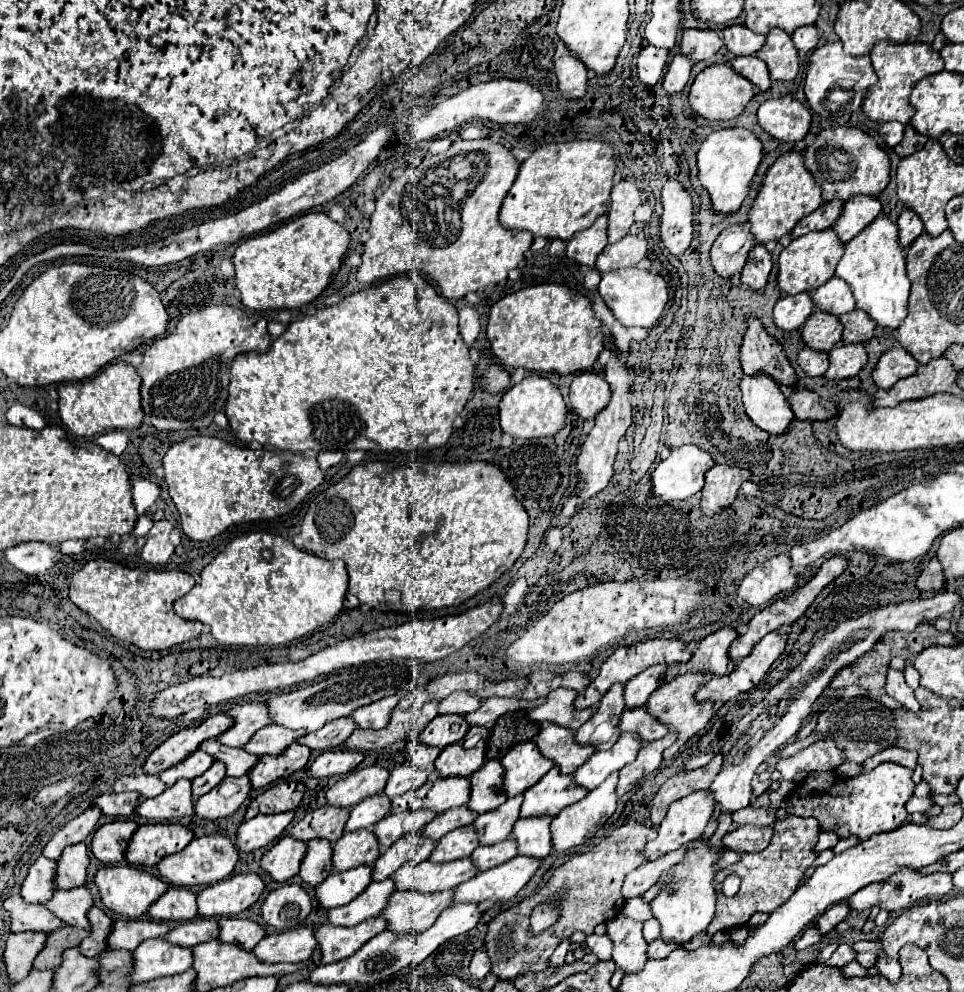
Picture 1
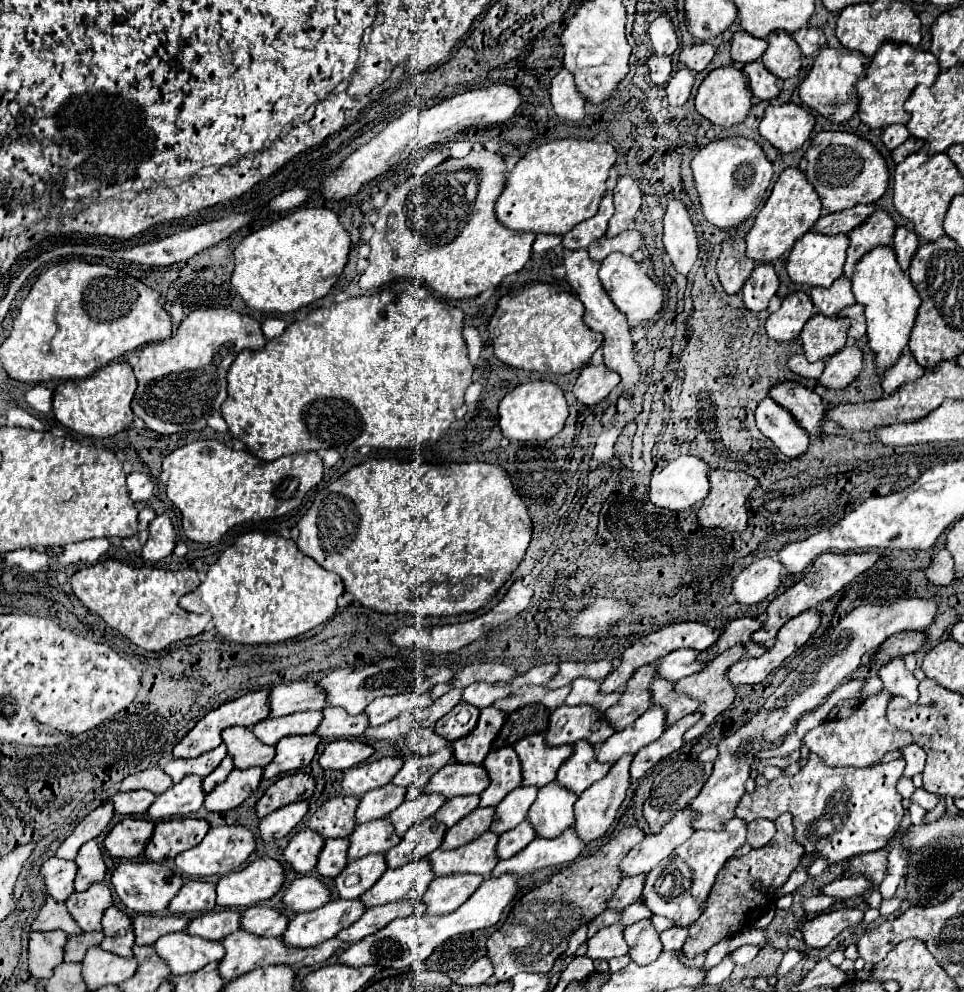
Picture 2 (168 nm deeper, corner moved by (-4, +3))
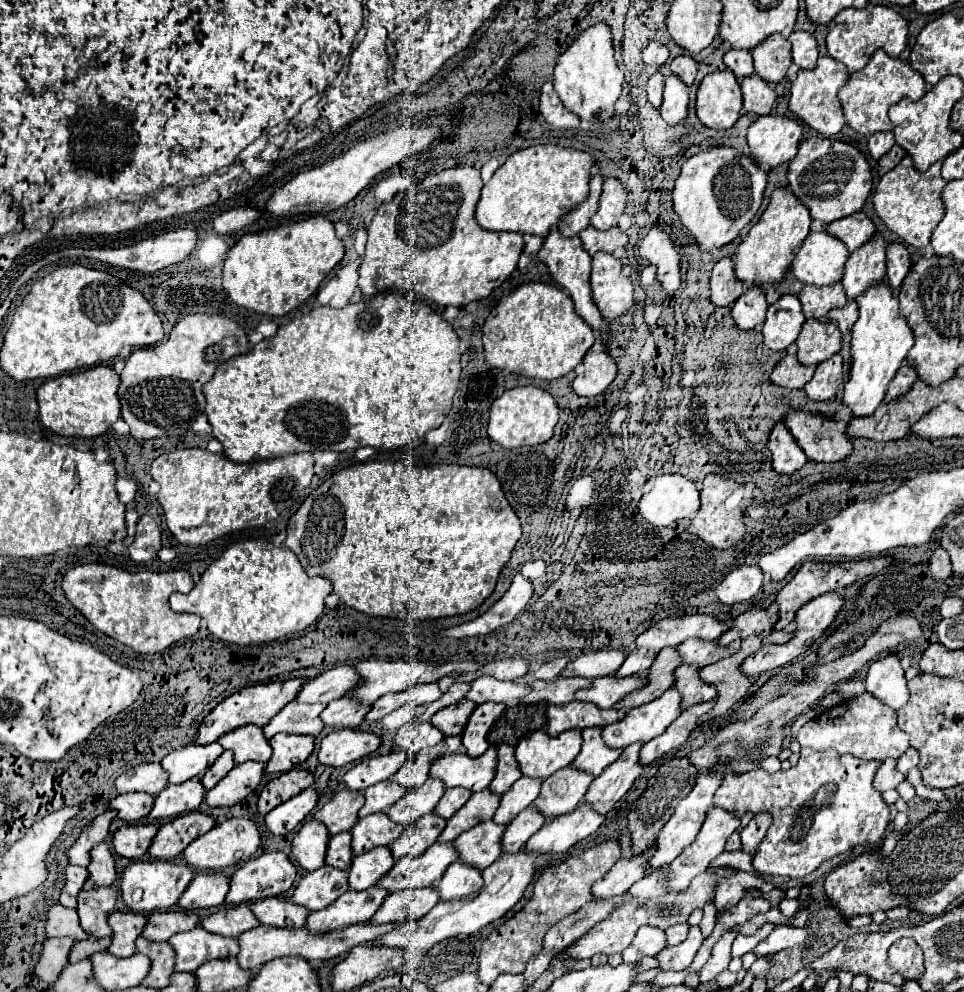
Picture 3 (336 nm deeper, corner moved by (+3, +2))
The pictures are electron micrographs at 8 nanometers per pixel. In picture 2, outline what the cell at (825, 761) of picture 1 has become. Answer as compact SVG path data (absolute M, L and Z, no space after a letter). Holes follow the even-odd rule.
M881 690L879 694L863 700L853 710L851 716L847 716L843 720L827 720L825 724L809 730L805 734L805 744L809 746L811 752L815 752L819 758L823 758L823 762L827 762L829 766L864 768L881 762L881 758L889 750L897 750L897 748L905 748L905 746L913 744L913 736L909 730L895 728L887 722L885 710L887 710L887 704L891 702L891 698L893 696L887 690Z

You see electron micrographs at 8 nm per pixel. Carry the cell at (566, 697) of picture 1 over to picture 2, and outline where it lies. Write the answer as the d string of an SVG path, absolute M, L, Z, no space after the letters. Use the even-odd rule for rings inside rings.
M577 678L573 682L571 694L567 696L565 704L567 706L579 706L579 704L591 704L597 710L605 712L607 708L611 708L613 704L619 702L623 692L611 692L611 694L603 694L601 692L601 682L597 680L589 680L589 678Z

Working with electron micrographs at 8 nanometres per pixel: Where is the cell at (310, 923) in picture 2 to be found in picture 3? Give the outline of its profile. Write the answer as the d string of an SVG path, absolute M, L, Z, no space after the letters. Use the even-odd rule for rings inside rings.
M370 887L364 891L346 891L340 895L332 905L314 911L306 917L306 929L312 935L324 935L332 931L340 931L344 927L368 921L382 901L386 899L388 891L380 891L378 887Z

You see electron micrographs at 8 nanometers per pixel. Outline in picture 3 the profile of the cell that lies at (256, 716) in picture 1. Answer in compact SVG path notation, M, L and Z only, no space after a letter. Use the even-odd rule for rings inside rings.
M338 665L304 683L296 695L296 701L326 705L334 699L340 699L344 691L350 691L358 679L360 677L356 675L354 665Z

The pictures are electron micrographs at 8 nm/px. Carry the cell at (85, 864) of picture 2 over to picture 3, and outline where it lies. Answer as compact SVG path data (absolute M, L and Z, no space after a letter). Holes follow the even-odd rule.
M98 843L92 851L90 851L90 865L88 869L88 879L84 883L84 891L88 889L96 889L102 885L112 885L116 879L116 869L114 869L114 859L110 855L110 849L106 843Z

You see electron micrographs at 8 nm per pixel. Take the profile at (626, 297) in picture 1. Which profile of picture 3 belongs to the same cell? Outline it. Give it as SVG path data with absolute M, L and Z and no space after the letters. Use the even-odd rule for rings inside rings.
M596 253L592 257L592 297L604 319L612 321L622 317L634 307L634 287L622 275L622 263L614 255Z

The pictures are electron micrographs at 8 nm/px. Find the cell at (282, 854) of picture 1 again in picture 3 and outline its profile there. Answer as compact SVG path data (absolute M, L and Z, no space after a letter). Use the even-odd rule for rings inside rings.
M310 819L310 821L306 821L302 827L300 827L300 831L294 835L294 839L292 839L292 855L294 855L294 859L300 863L300 867L304 867L306 871L316 871L316 869L320 869L322 865L324 865L324 857L326 857L326 851L324 851L324 847L328 845L328 831L326 831L326 827L320 823L320 821L314 821L314 819Z

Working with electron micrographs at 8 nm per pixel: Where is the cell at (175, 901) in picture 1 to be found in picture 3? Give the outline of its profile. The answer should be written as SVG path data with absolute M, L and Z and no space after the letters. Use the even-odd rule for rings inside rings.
M198 873L188 889L178 899L178 907L184 911L218 907L228 893L228 877Z

